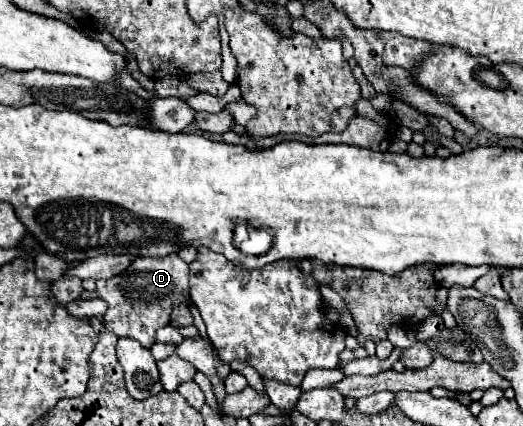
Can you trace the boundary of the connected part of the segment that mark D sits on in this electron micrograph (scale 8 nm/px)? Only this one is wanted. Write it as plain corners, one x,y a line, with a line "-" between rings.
179,255
165,257
139,257
131,263
127,273
109,281
97,281
97,295
109,303
105,313
105,327
117,337
137,339
143,347
155,343
155,331
169,325
175,305
185,303
189,295
189,265

